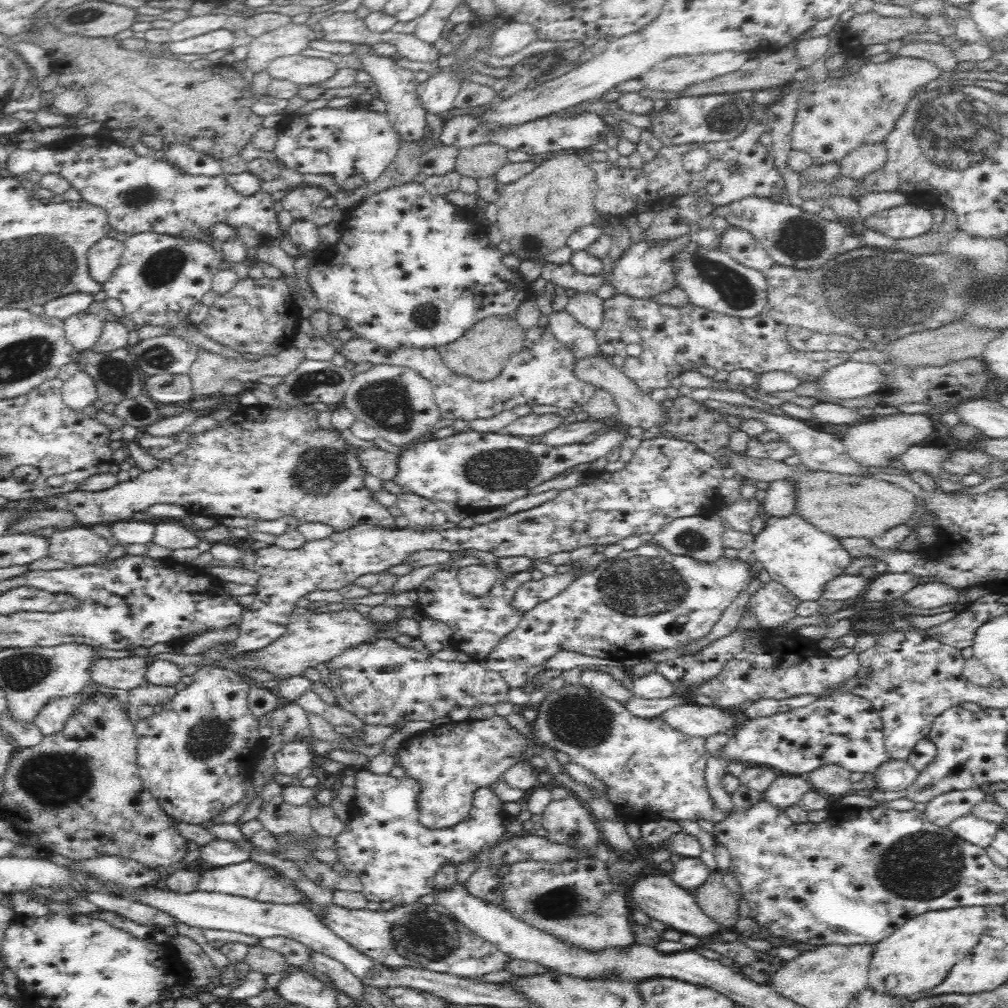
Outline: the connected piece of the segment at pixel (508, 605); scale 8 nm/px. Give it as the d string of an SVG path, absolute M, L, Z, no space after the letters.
M521 556L521 557L508 557L497 560L498 568L504 570L504 572L513 572L511 577L498 576L494 586L490 588L488 594L484 596L474 596L468 594L458 583L456 578L457 568L449 566L439 568L435 574L433 574L426 581L422 582L418 588L415 588L415 592L418 595L417 605L419 612L423 615L423 618L432 618L432 620L439 620L444 622L452 630L452 646L459 652L466 652L469 658L474 661L484 662L489 652L498 644L498 641L508 634L511 630L516 628L516 625L520 622L523 617L523 613L516 610L512 606L512 599L518 587L530 581L530 572L526 571L531 566L532 559Z

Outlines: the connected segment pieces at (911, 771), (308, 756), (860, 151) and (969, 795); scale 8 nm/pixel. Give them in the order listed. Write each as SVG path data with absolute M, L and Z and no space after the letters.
M892 759L892 762L888 762L874 771L877 789L884 791L902 792L914 784L918 775L918 771L908 764L907 760L896 761Z
M304 741L288 743L274 756L277 773L284 774L287 779L317 759L309 744Z
M883 143L860 144L854 150L850 150L838 165L840 165L841 176L859 180L874 169L882 166L886 160L886 147Z
M968 788L968 790L952 791L932 798L926 804L925 813L928 820L936 826L948 826L950 822L971 812L974 806L984 801L982 790Z

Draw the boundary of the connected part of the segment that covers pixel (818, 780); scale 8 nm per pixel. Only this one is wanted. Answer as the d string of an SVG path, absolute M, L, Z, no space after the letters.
M822 766L806 774L806 777L815 791L844 797L852 793L850 773L840 766Z

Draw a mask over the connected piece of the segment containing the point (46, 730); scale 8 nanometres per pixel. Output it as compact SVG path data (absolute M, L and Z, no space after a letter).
M75 696L55 698L40 709L34 720L43 737L53 736L64 729L66 722L75 711Z

